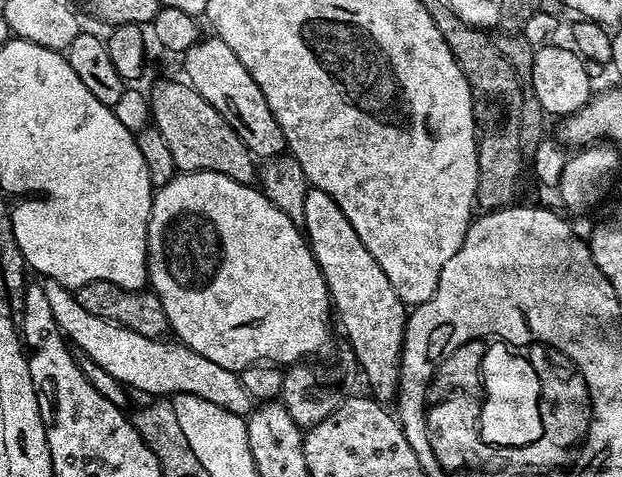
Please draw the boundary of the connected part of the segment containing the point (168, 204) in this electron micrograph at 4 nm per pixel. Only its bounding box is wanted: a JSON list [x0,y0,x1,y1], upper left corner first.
[146,170,332,372]

